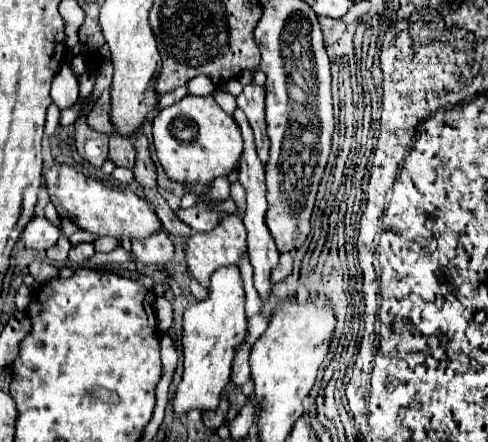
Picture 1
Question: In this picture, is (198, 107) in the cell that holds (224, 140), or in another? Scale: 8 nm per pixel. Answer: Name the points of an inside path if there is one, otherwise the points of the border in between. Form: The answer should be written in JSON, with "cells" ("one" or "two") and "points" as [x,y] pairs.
{"cells":"one","points":[[207,126]]}

